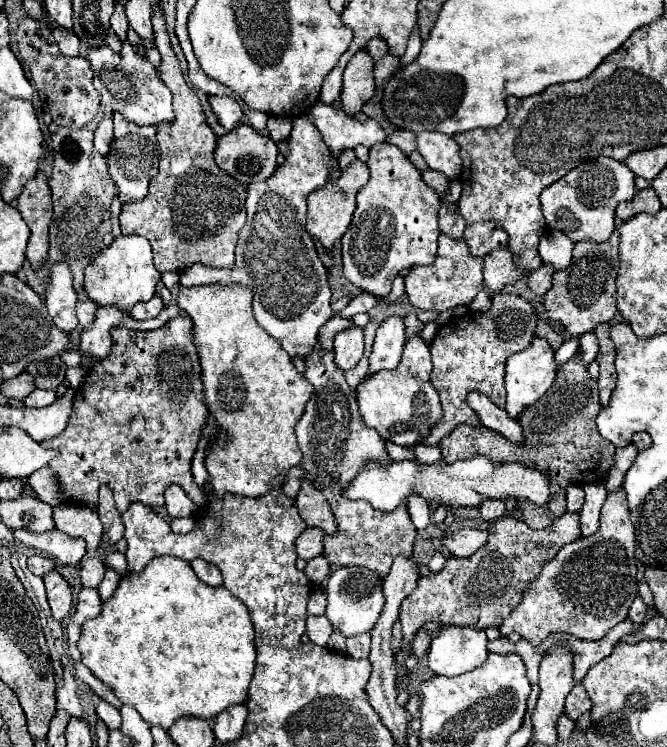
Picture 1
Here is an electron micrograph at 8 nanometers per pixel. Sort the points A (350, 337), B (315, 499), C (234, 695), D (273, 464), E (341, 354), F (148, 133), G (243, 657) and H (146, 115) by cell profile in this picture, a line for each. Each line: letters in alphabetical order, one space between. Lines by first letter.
A E
B
C G
D
F
H

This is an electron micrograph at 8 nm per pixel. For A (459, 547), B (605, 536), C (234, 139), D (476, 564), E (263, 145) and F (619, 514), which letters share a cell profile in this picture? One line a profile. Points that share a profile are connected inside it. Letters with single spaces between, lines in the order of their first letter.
A
B F
C E
D

